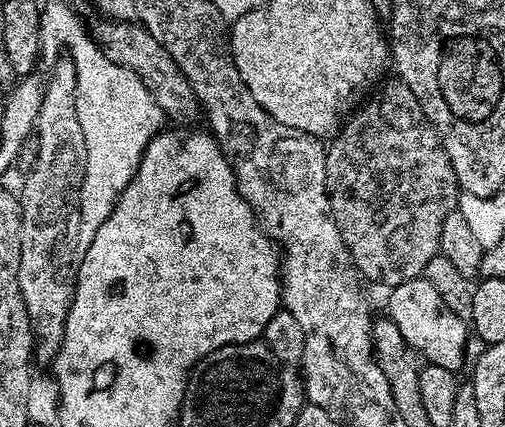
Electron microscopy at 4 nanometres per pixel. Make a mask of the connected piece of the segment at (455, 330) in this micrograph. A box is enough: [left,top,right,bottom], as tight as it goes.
[388,277,468,370]

